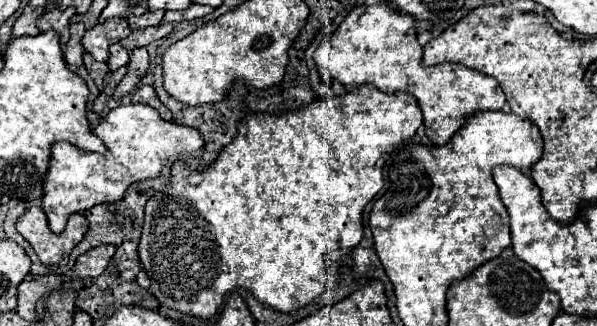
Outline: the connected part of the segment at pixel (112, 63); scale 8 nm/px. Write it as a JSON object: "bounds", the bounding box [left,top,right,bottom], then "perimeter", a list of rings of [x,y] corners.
{"bounds":[107,44,129,70],"perimeter":[[[113,44],[109,50],[109,58],[107,58],[109,70],[117,70],[117,68],[125,66],[127,62],[129,62],[129,52],[125,48],[121,48],[121,44]]]}

